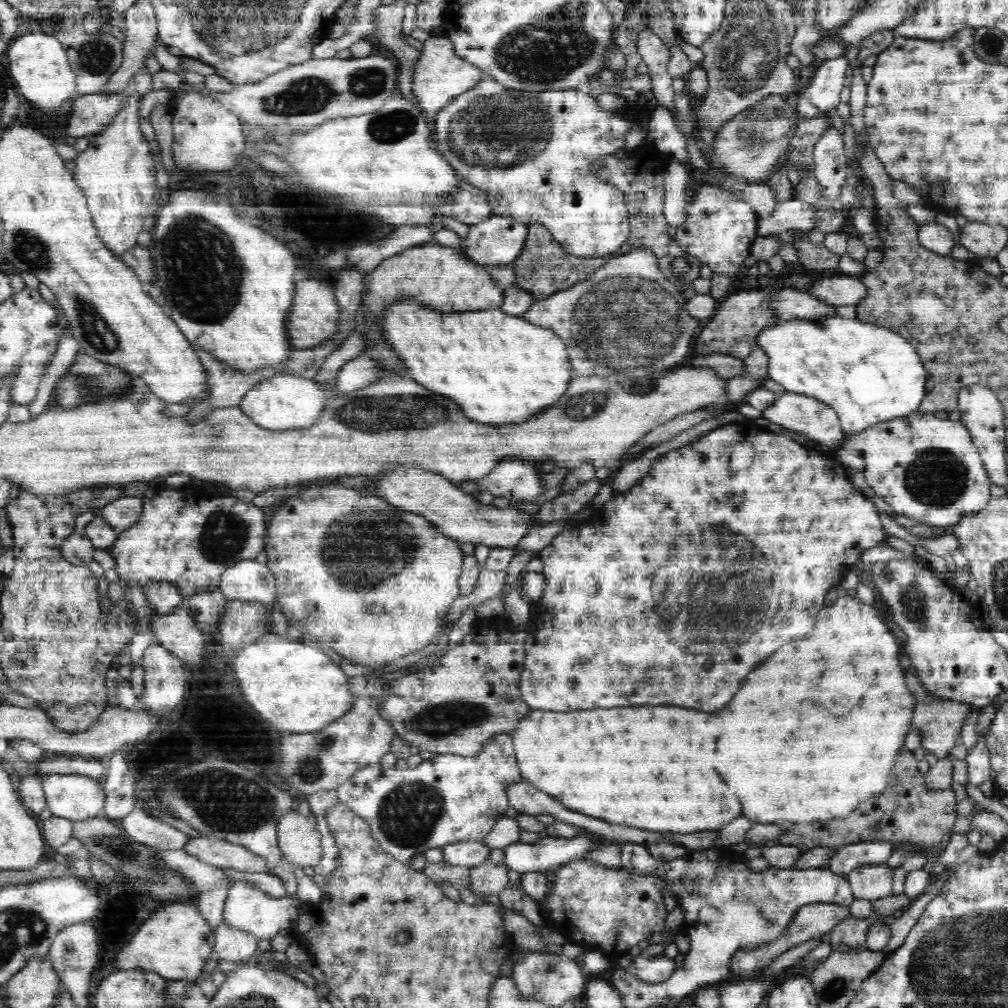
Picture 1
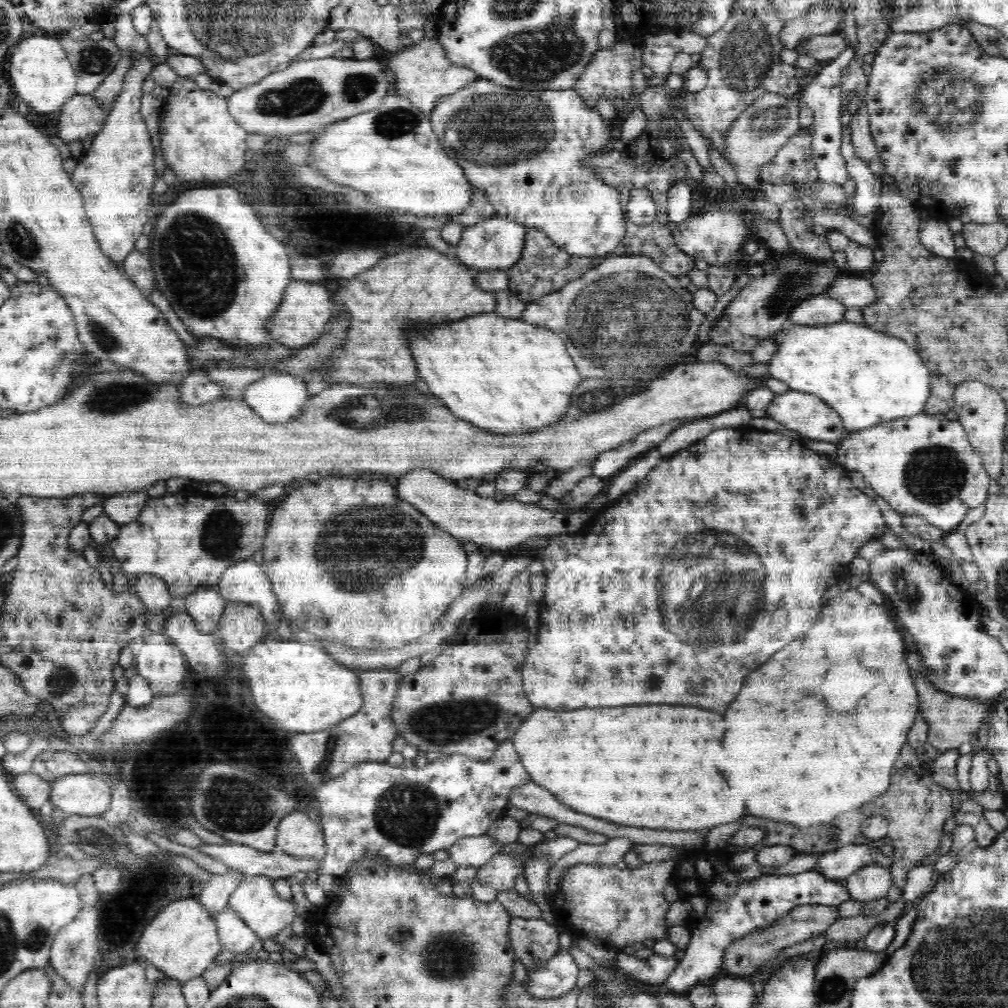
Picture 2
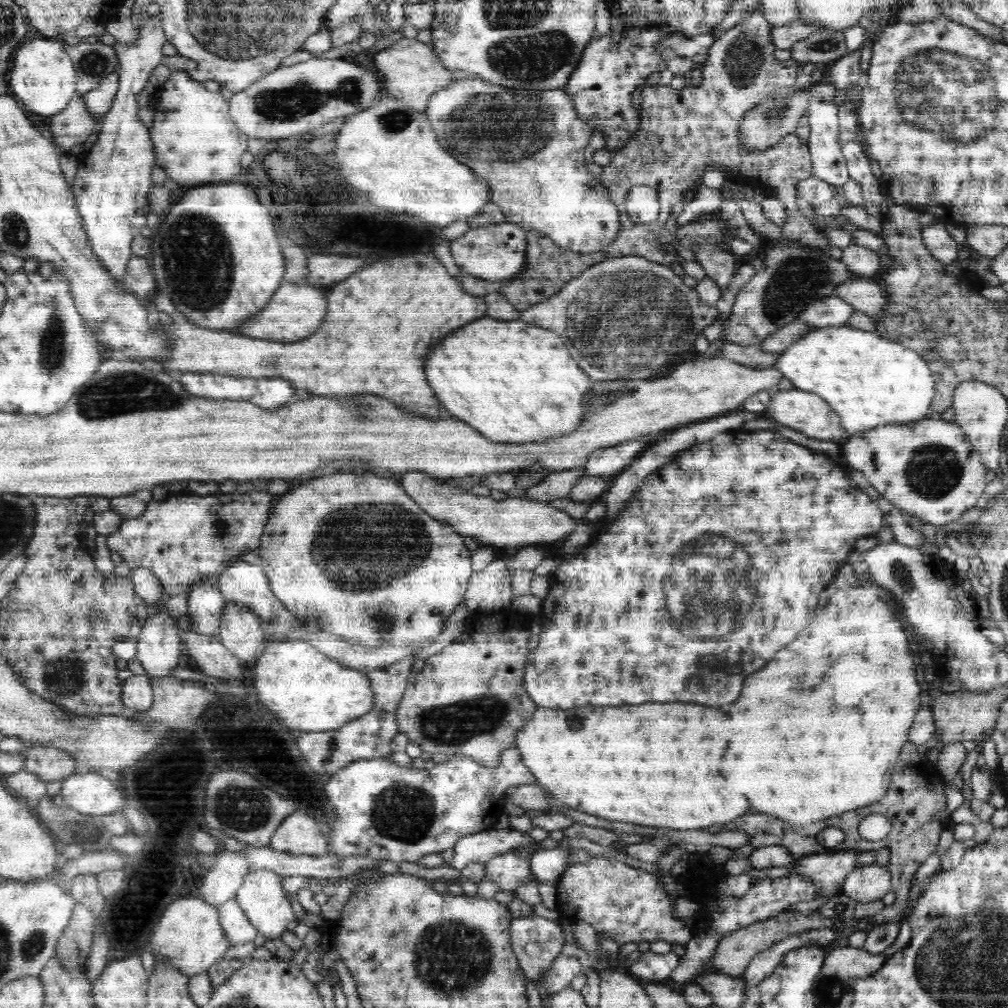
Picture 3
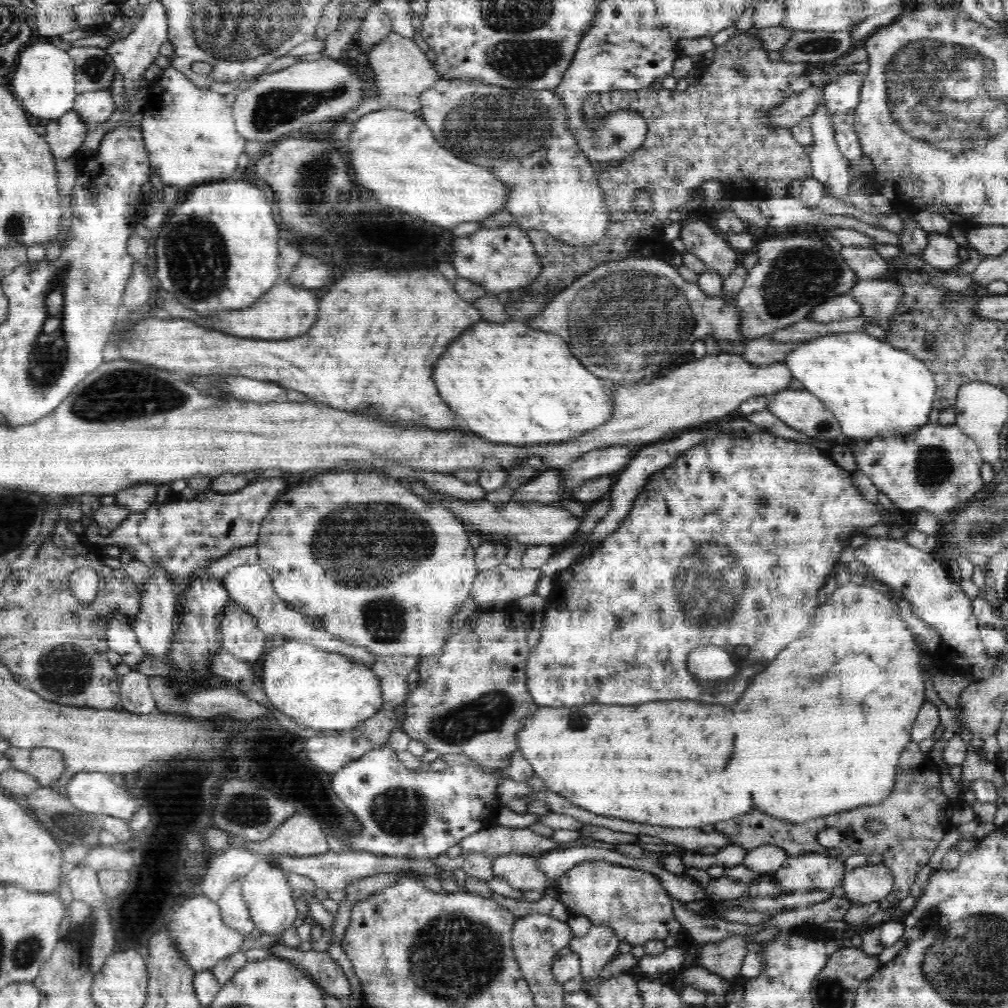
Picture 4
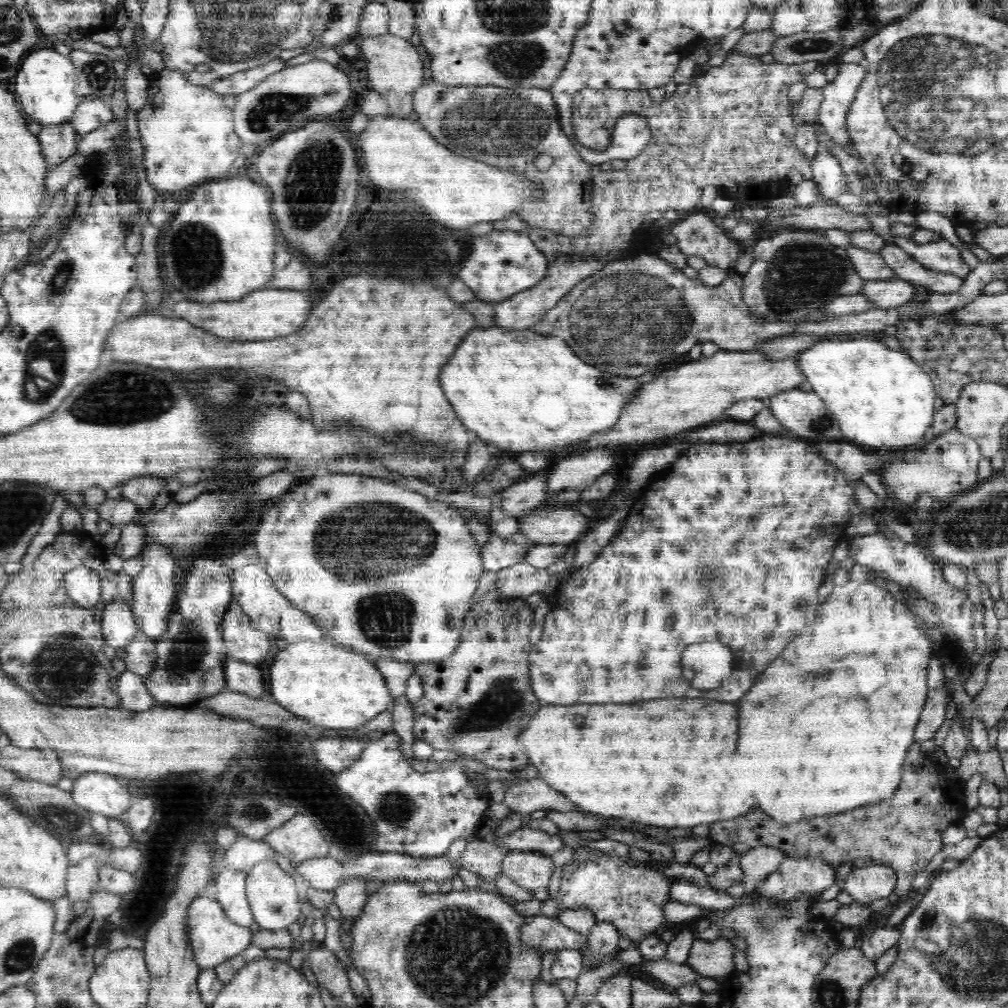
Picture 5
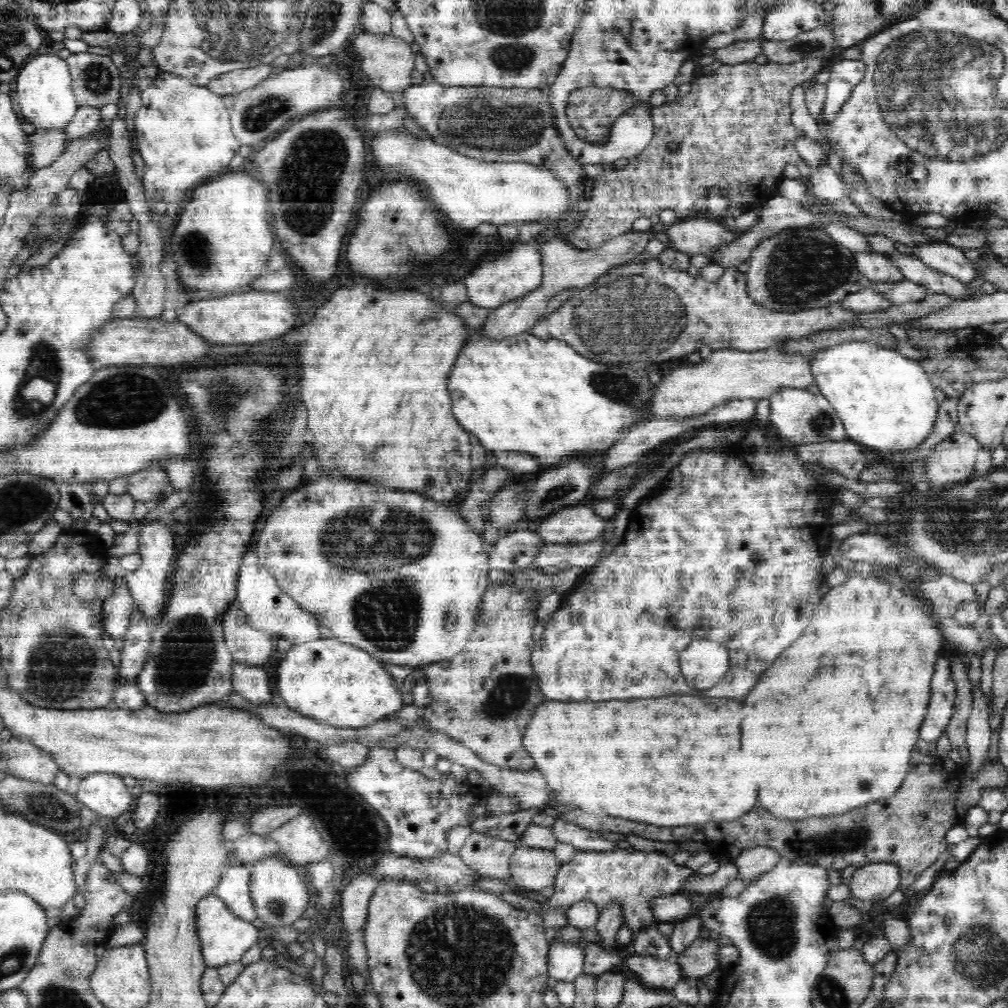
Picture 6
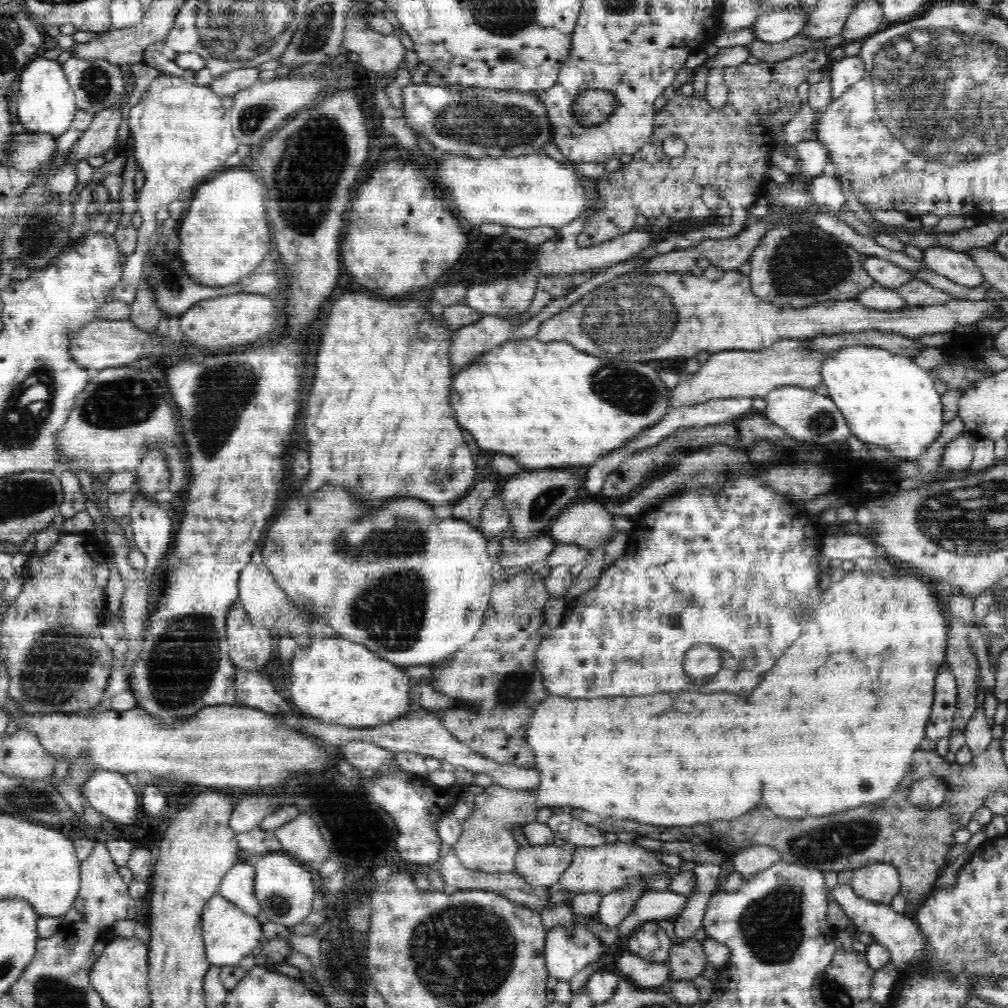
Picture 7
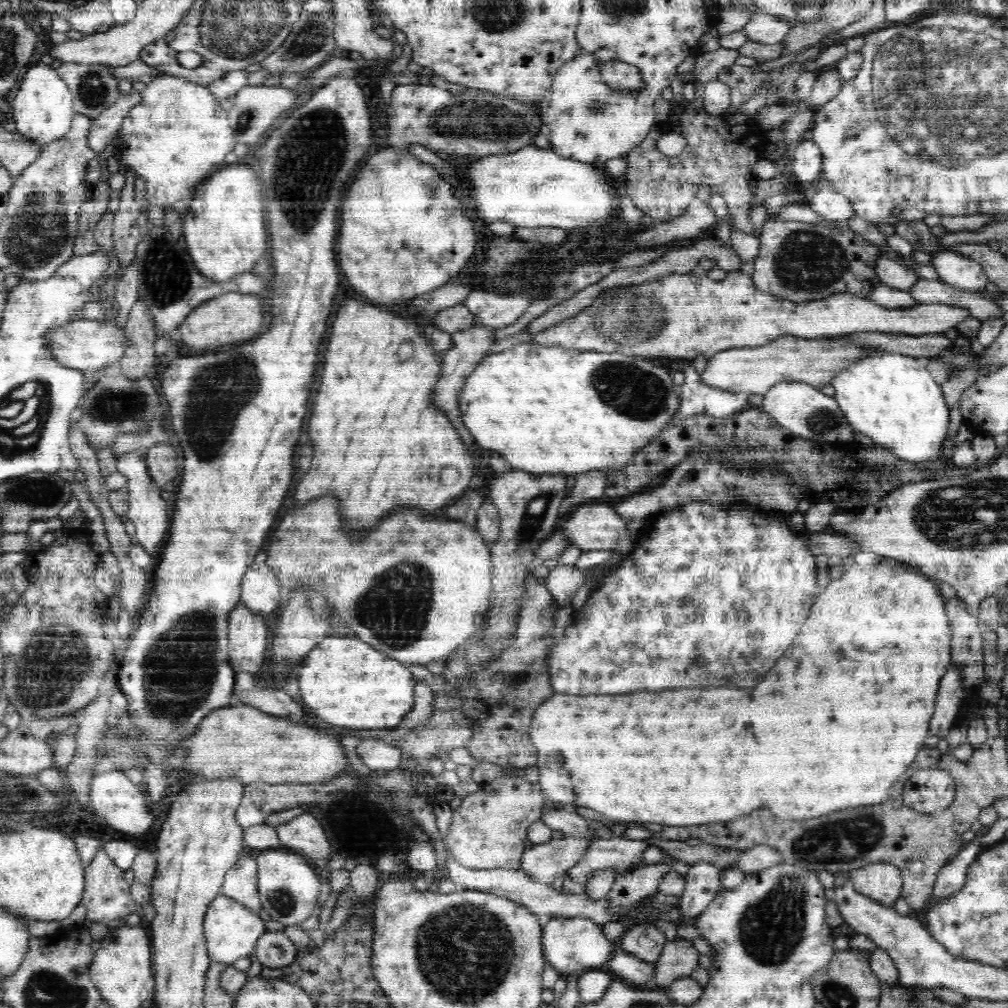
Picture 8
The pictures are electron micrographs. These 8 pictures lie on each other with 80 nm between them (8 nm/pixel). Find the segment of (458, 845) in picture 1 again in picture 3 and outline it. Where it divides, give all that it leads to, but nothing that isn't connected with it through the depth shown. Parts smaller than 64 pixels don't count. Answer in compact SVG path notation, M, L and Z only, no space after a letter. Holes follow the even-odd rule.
M491 828L488 831L478 832L470 836L458 839L452 846L454 848L454 858L450 865L458 870L468 866L470 862L488 863L498 854L512 852L513 848L519 846L534 846L534 841L530 841L526 832L511 830L498 830Z

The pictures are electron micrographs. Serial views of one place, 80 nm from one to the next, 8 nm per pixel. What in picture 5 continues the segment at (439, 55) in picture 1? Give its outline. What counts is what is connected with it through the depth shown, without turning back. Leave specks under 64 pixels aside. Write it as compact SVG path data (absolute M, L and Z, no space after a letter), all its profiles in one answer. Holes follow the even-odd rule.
M370 36L362 38L361 52L364 52L365 60L368 60L369 82L374 91L379 92L388 102L390 116L395 118L408 118L414 116L414 104L412 92L422 86L424 79L424 63L416 47L408 39L398 37L398 42L380 42L380 37Z

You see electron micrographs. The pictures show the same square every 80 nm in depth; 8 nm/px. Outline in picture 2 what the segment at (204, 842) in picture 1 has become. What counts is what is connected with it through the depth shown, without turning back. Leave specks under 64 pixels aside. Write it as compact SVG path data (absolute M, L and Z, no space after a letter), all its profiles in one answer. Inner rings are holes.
M204 843L196 847L196 850L246 876L264 874L273 878L287 877L297 872L317 872L318 865L322 864L322 860L318 861L310 857L296 859L278 847L272 852L262 852L238 843L226 845Z

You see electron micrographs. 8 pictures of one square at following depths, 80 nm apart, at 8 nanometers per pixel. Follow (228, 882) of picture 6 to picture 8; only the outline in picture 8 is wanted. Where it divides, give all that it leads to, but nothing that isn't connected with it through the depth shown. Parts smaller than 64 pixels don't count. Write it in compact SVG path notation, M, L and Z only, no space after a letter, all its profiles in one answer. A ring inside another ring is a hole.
M243 852L238 863L226 873L220 894L242 903L254 912L259 912L261 902L258 894L257 860Z

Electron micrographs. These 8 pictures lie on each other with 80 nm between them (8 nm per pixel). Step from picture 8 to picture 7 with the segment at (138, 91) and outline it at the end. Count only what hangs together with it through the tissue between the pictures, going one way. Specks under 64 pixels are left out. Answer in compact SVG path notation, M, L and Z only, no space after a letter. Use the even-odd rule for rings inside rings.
M105 109L95 114L94 121L74 146L73 157L78 159L78 163L90 156L102 155L115 146L123 115L121 109Z

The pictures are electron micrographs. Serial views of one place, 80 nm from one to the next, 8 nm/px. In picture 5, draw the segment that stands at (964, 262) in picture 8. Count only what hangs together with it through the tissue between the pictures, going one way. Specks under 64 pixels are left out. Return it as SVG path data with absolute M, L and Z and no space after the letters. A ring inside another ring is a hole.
M894 237L893 242L928 269L941 273L952 273L965 278L971 269L964 263L961 251L945 239L918 245L911 238Z

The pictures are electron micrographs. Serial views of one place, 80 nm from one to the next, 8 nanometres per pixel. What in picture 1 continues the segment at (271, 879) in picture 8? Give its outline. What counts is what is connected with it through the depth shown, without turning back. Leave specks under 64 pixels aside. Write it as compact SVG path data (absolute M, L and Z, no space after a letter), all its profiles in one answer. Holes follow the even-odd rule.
M236 881L228 889L223 906L223 923L230 928L249 932L259 941L271 939L284 928L292 928L296 912L301 909L301 906L296 906L296 901L299 901L296 896L272 898L249 882Z

